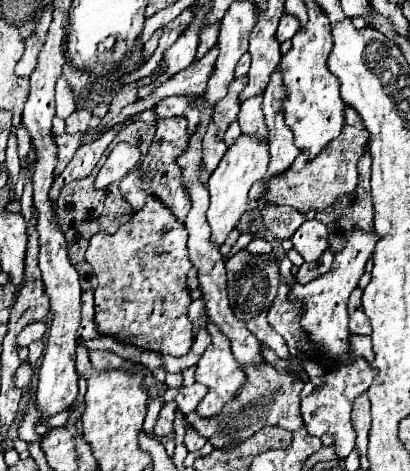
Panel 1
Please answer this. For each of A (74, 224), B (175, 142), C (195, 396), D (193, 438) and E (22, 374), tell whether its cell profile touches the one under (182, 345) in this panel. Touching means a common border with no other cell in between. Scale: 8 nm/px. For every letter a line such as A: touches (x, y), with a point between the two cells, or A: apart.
A: touches (87, 246)
B: touches (164, 204)
C: apart
D: apart
E: apart

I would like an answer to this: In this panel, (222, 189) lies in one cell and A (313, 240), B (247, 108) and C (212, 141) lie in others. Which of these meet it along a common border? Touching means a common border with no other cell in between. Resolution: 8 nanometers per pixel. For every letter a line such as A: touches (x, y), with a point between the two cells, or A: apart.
A: apart
B: touches (253, 135)
C: touches (220, 160)

